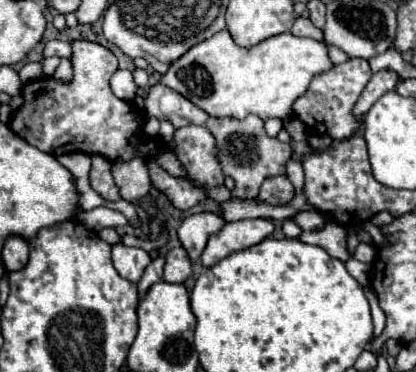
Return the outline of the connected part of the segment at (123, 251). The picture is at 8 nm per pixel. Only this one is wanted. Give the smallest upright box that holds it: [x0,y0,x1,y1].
[113,243,151,283]

